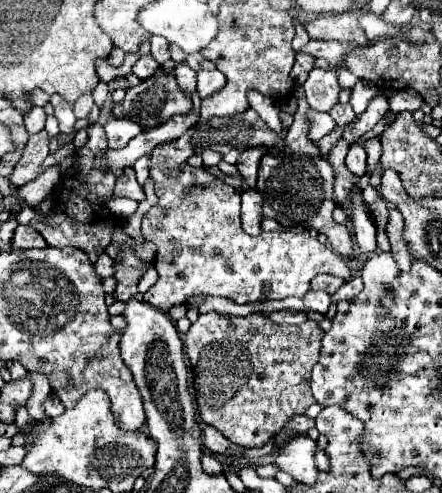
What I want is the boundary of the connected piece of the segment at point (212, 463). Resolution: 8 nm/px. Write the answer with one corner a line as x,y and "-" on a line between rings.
203,456
203,458
201,458
201,462
203,462
203,470
205,470
209,476
217,476
217,474
221,474
221,472
223,472
223,468
221,468
221,464
219,464
219,460
217,460
217,458

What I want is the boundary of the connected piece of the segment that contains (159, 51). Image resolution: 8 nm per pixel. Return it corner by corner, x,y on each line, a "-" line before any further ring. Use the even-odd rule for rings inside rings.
151,36
151,56
157,64
165,64
169,60
169,44
161,36

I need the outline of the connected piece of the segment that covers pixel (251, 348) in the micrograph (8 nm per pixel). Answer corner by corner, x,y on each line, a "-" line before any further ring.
217,312
199,314
197,322
193,322
185,334
185,352
193,366
193,386
201,420
239,446
261,448
271,442
289,418
303,414
305,408
315,402
309,390
309,374
319,362
321,338
323,330
313,320
299,326
281,326
269,322
263,314
251,314
245,318
227,318

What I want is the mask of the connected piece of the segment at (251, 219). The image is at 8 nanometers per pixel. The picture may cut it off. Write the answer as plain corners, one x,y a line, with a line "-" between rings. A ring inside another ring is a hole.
247,190
241,196
241,222
247,234
261,232
261,196
257,190

